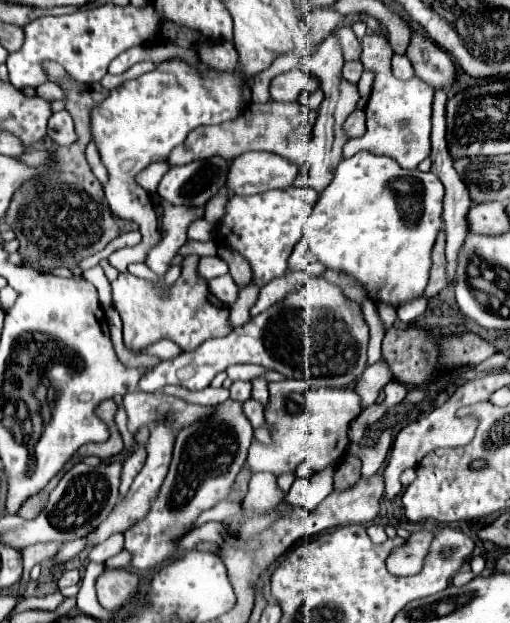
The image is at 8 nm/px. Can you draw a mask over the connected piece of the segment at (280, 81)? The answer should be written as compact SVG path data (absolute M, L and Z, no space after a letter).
M293 69L287 73L277 75L271 81L269 93L273 101L297 101L303 91L317 89L317 81L303 69Z

